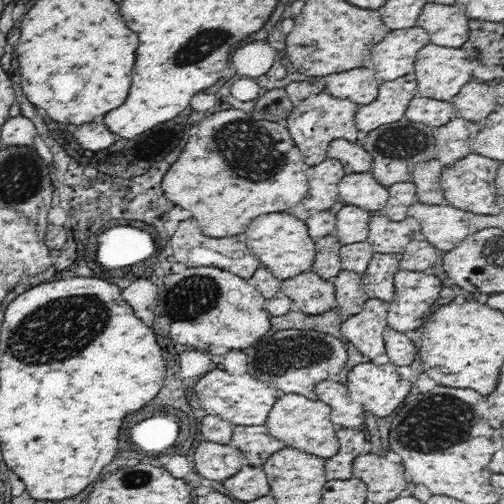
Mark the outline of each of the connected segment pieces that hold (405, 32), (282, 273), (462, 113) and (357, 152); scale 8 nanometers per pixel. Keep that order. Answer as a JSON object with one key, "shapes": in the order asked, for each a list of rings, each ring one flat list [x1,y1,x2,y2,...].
{"shapes":[[[418,25,393,30,371,50,370,66,378,72,376,78,388,82,415,72,418,51,430,43,428,31]],[[287,211,280,212,280,214,278,212,276,214,264,214,264,216,254,218,254,222,246,230,244,243,260,264,268,267,272,274,281,281,310,270,316,258,315,240,309,235,307,224,294,215,288,214]],[[467,82,457,96,452,98,460,118,483,123,497,105,497,94,493,83]],[[344,139,333,140,327,148,327,158,339,160,345,174,371,172,373,158,370,152,358,146,355,142]]]}

